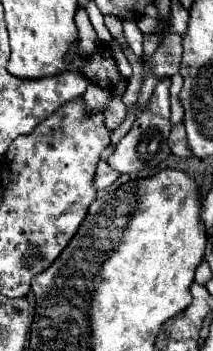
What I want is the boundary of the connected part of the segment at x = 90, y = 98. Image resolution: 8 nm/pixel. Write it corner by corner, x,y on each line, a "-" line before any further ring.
89,83
87,89
85,89
85,93
83,93
83,99
87,101
89,111
105,113
105,109
107,109
107,105
111,101
111,91
99,87
97,83

